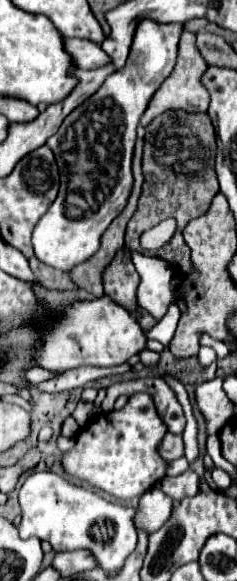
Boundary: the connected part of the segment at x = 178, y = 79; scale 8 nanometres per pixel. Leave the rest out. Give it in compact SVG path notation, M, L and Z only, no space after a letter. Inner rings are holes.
M183 32L181 42L179 42L179 56L177 56L177 66L171 72L171 76L163 82L163 86L155 92L155 96L149 102L149 108L145 110L143 118L141 118L141 126L147 126L155 116L167 112L167 110L185 110L185 112L207 112L209 106L209 94L207 90L201 86L199 78L201 74L207 70L207 62L201 58L197 46L195 46L195 34L193 32Z

